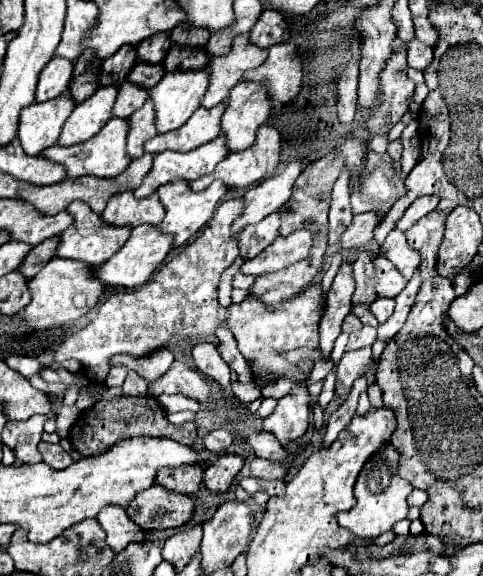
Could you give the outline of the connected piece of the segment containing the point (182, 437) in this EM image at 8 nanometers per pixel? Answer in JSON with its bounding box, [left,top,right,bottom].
[69,396,197,456]

